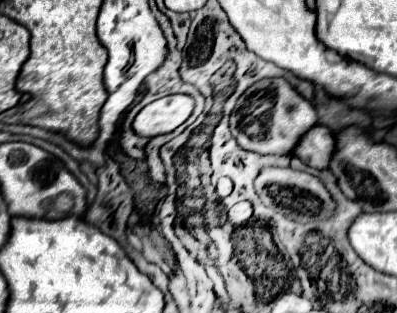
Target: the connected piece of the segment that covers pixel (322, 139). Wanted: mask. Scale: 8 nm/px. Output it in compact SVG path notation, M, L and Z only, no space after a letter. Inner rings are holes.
M315 125L301 137L301 143L297 143L297 149L293 149L293 155L299 157L309 167L327 169L333 149L335 137L331 129L325 125Z

